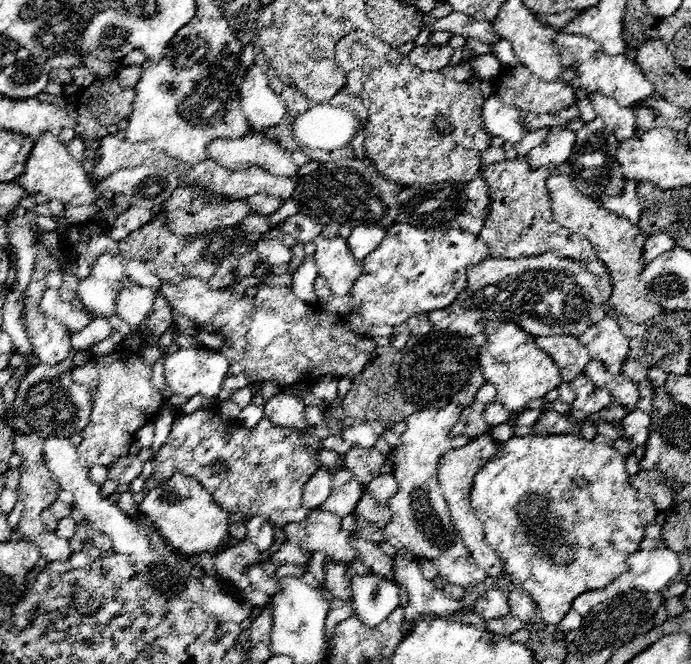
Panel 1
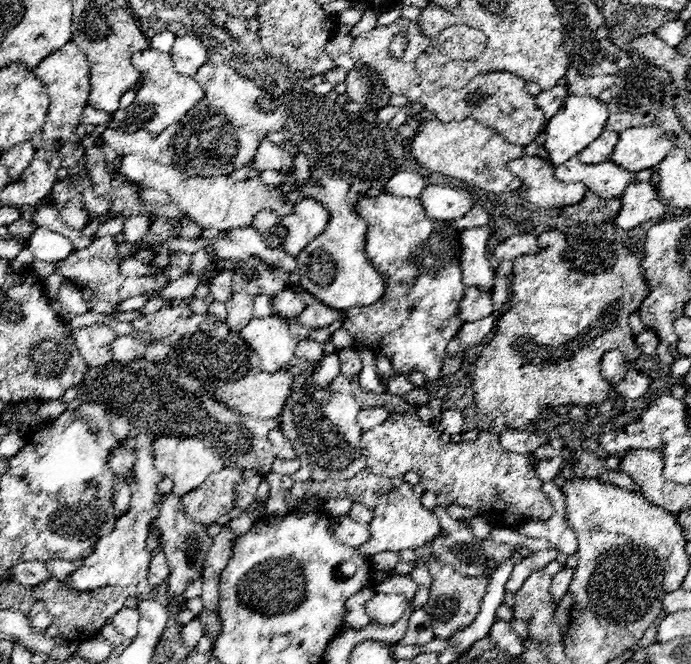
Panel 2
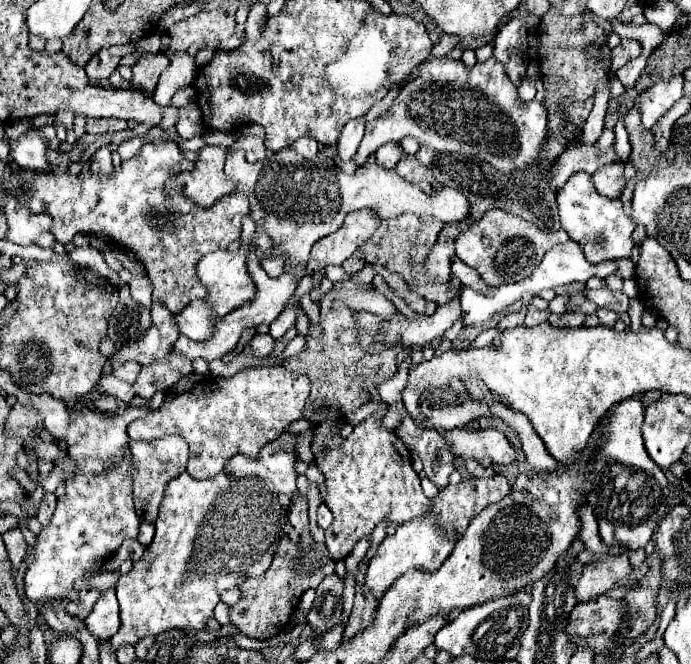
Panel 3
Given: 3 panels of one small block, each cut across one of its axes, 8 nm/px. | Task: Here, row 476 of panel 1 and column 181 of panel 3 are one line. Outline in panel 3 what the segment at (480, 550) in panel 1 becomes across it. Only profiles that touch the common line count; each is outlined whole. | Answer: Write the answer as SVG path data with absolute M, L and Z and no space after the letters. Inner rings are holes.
M164 436L150 442L130 440L130 452L132 452L132 486L134 486L136 512L140 520L154 522L158 516L158 506L164 498L166 484L186 470L188 444L180 436Z

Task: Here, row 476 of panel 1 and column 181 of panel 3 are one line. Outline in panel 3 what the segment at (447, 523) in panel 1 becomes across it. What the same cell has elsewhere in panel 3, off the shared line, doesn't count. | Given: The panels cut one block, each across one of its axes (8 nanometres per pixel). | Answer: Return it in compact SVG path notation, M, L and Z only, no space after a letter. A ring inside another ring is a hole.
M258 366L258 368L244 368L230 378L204 378L192 392L178 394L168 398L158 410L150 412L142 420L134 420L128 424L128 436L132 440L156 440L160 436L182 436L190 444L190 460L186 472L194 478L212 478L216 476L226 462L242 452L246 456L256 456L266 442L276 440L294 420L302 418L304 402L310 394L310 380L304 374L292 374L282 366Z

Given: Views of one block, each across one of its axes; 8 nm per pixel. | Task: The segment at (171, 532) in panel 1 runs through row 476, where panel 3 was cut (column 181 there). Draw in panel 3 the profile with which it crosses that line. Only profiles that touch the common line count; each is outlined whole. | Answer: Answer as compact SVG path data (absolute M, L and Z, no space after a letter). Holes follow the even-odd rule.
M220 146L200 148L194 168L172 176L166 184L170 188L180 186L186 198L190 198L202 208L210 208L218 198L234 192L236 188L224 176L224 158L226 158L224 154L226 154L226 148L220 148Z

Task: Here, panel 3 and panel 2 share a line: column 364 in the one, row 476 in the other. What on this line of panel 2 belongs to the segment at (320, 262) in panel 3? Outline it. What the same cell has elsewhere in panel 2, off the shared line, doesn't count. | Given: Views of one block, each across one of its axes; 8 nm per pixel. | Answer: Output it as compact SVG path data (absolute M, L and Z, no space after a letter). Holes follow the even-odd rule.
M226 466L224 470L206 478L204 486L184 494L180 498L184 512L192 522L200 522L204 526L216 522L220 516L232 512L234 508L234 486L240 482L242 470L234 466Z

